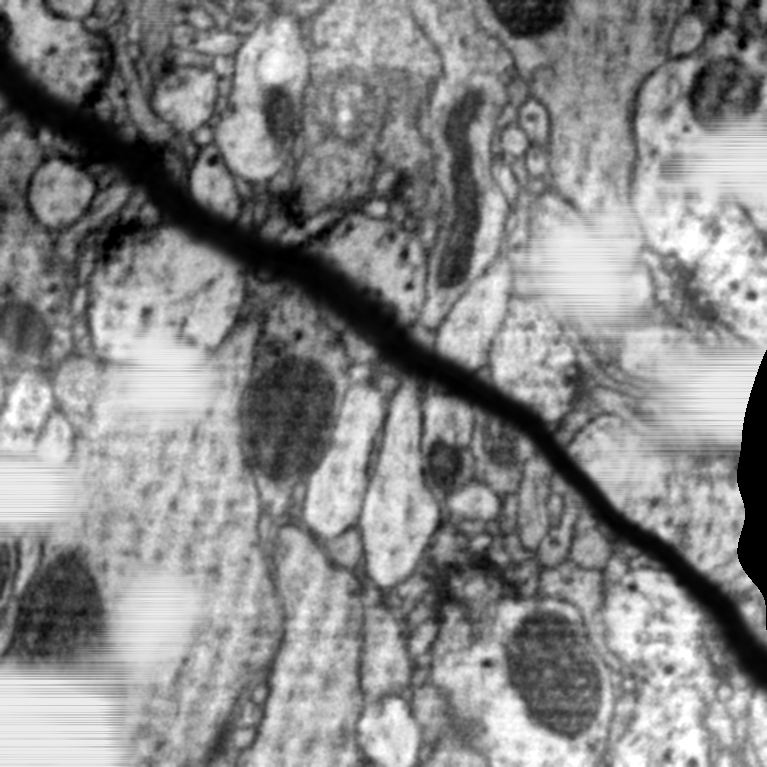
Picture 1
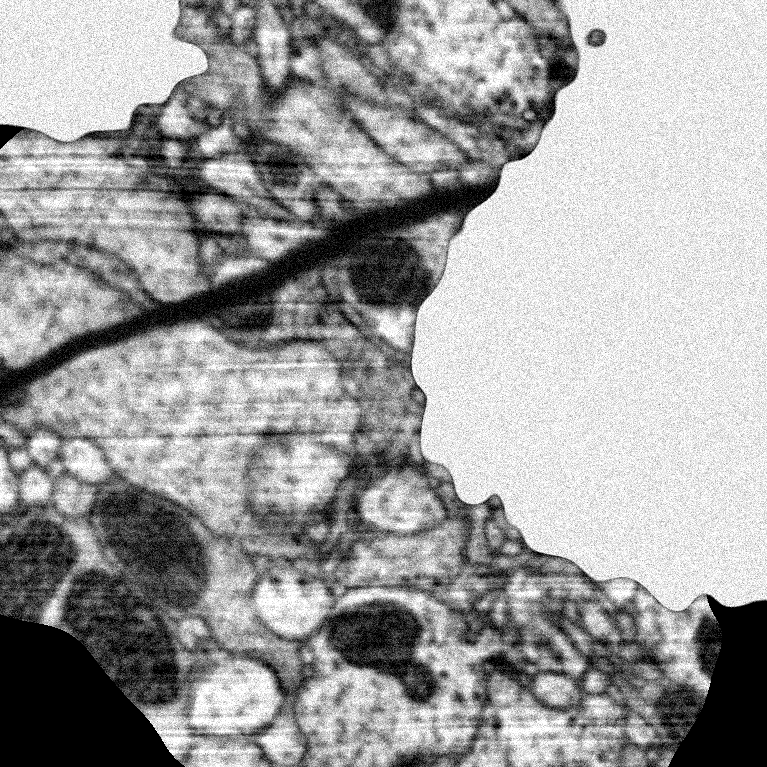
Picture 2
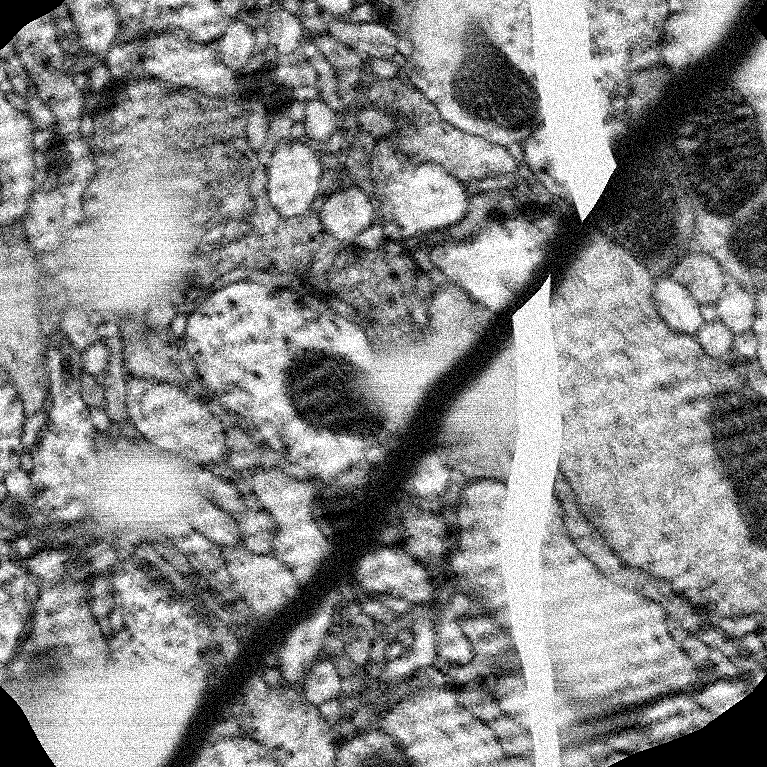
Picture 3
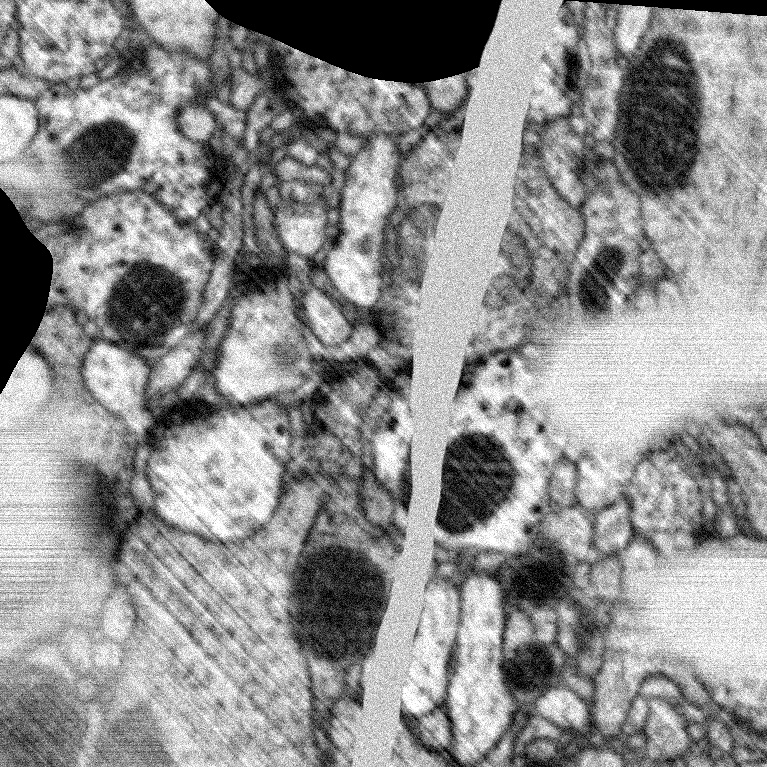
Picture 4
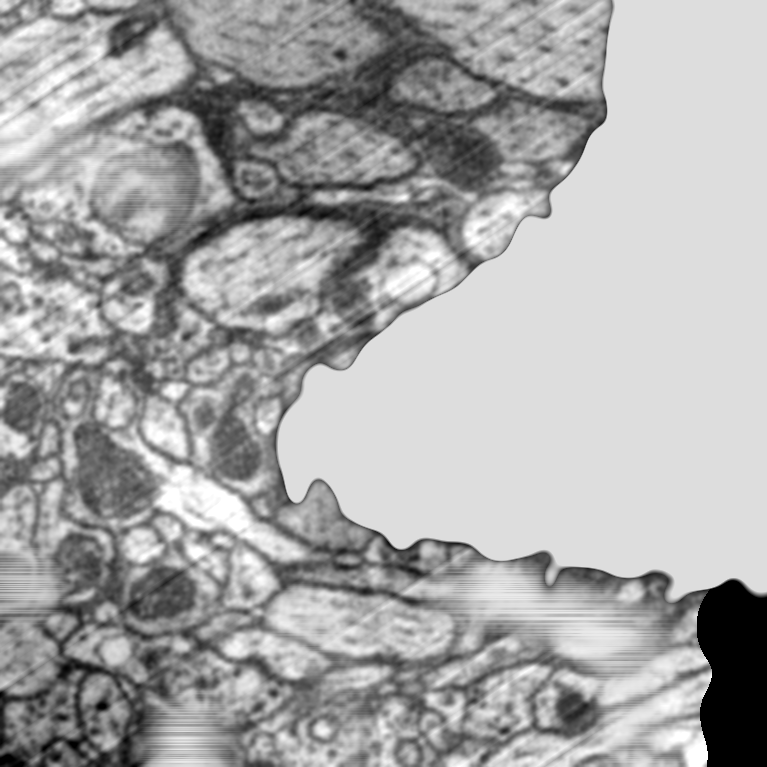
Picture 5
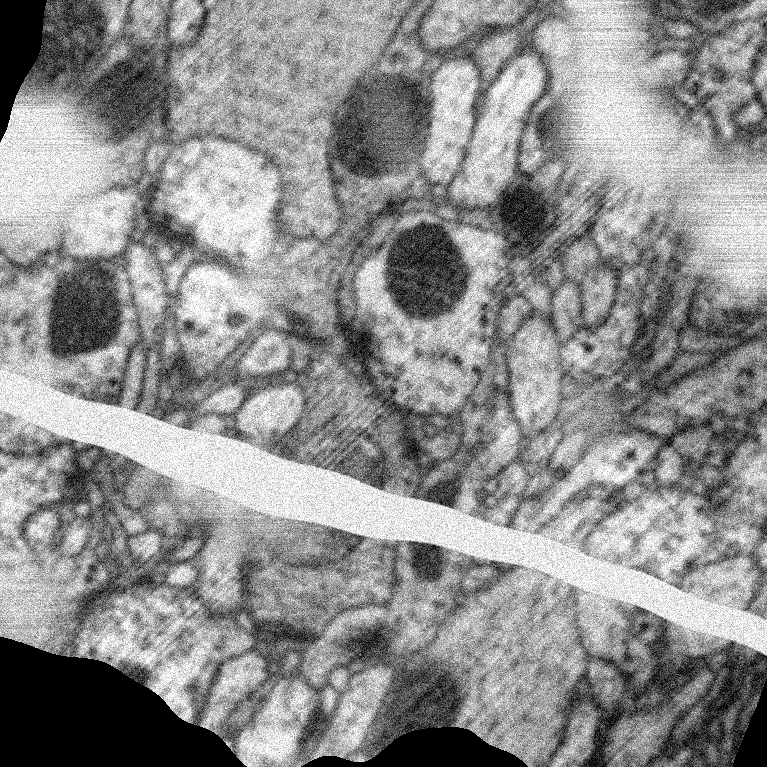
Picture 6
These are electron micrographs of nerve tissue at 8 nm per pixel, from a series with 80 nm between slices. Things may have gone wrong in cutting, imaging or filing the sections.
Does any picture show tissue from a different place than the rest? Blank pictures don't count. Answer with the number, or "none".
5

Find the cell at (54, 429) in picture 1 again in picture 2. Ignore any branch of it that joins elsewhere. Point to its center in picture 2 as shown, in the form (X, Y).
(82, 460)

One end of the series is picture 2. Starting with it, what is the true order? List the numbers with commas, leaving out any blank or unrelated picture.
2, 3, 6, 4, 1

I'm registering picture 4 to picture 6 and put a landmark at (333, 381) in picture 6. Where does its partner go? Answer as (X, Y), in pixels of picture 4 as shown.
(399, 335)

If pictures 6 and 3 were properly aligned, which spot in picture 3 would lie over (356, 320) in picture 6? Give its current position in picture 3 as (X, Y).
(320, 297)

